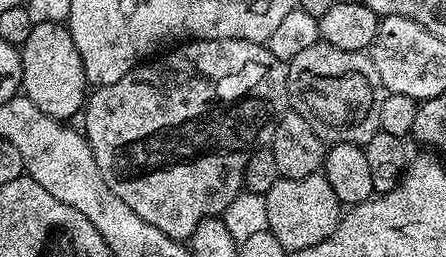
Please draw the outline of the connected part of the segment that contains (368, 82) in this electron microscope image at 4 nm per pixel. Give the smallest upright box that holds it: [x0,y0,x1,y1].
[286,42,384,145]

